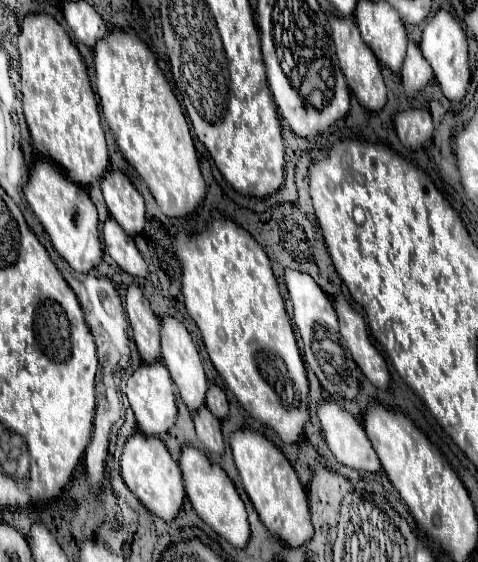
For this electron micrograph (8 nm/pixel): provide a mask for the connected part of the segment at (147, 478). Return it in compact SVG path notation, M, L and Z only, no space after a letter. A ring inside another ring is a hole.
M142 432L132 434L126 444L124 444L124 452L120 456L120 474L126 482L126 486L134 492L134 496L156 516L160 516L162 520L172 520L180 508L182 502L186 498L184 492L184 482L182 482L182 472L178 462L170 456L166 444L156 438L156 436L146 436Z

